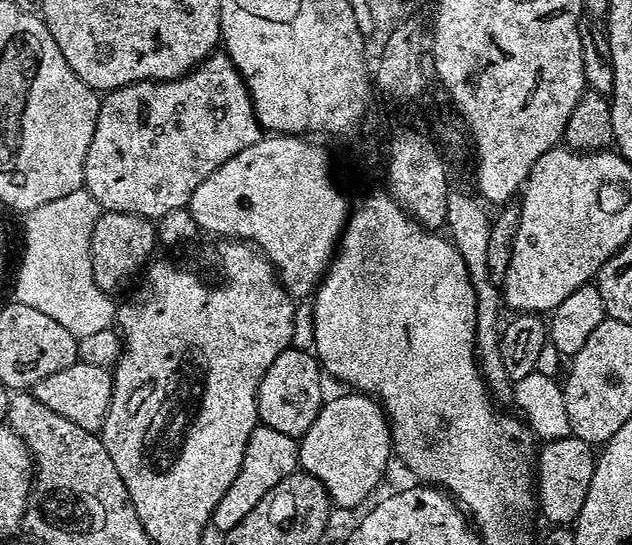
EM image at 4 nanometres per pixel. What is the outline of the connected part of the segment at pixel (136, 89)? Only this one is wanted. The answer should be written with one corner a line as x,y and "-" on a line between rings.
213,52
200,65
195,66
189,74
183,74
180,78
169,82
135,82
117,90
107,91
103,95
94,136
90,140
90,148
86,152
84,161
83,189
87,190
91,198
100,205
101,211
126,212
149,220
158,220
170,212
185,209
190,196
194,196
194,188
198,188
198,184
202,184
202,180
206,180
206,176
210,176
210,172
214,172
214,168
222,168
222,164
226,164
226,160
230,160
230,156
238,156
238,152
242,152
242,148
250,148
250,144
257,142
261,136
262,127
260,121
256,119
244,77
238,72
238,68
234,68
234,64
229,60
227,54

